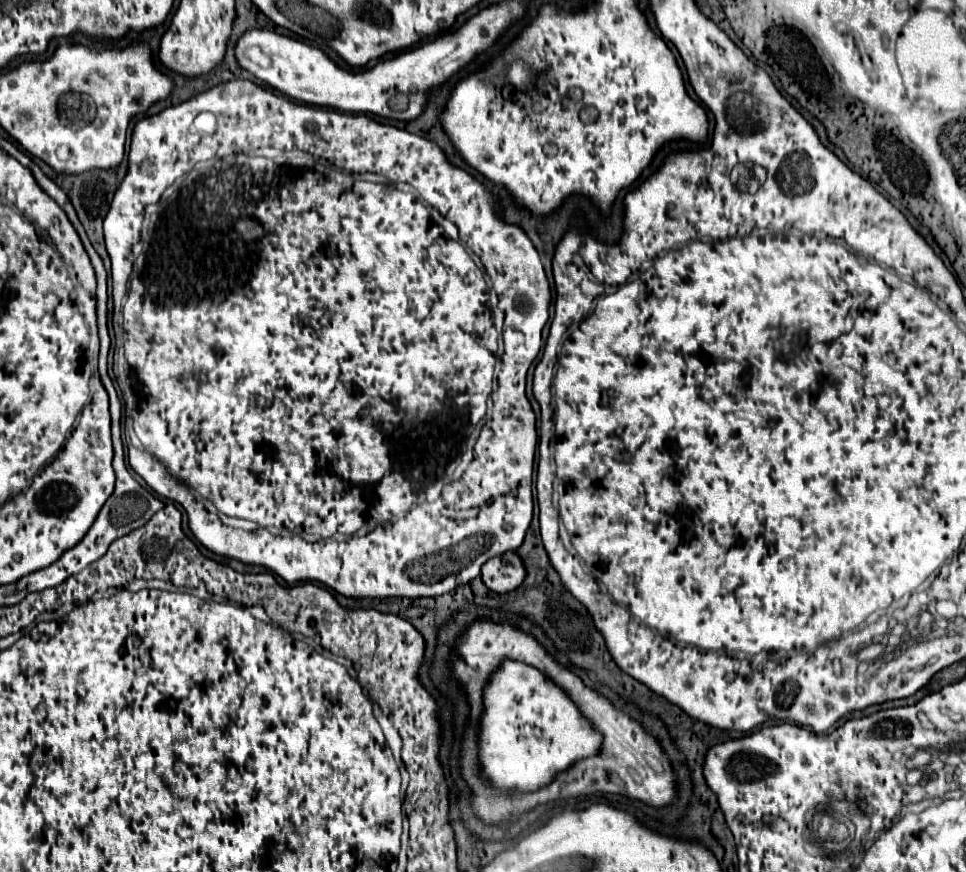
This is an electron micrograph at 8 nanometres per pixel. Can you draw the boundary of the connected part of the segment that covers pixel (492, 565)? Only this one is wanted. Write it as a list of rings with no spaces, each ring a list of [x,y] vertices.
[[[515,552],[499,554],[483,564],[481,580],[483,584],[497,594],[515,590],[525,578],[525,566]]]

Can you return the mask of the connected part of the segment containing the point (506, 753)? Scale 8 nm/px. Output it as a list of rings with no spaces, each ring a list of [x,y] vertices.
[[[505,660],[503,666],[493,674],[491,684],[487,684],[483,692],[485,710],[481,716],[481,744],[479,756],[483,760],[483,774],[491,778],[503,790],[525,790],[533,792],[549,784],[557,772],[569,768],[573,762],[593,756],[599,752],[601,734],[591,728],[591,722],[583,718],[579,708],[567,698],[563,690],[559,690],[545,674],[541,674],[533,666],[525,666],[521,662]]]

